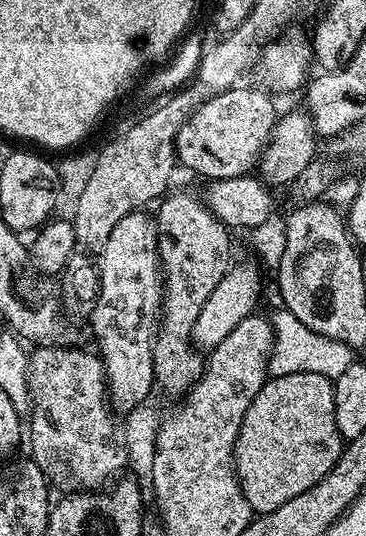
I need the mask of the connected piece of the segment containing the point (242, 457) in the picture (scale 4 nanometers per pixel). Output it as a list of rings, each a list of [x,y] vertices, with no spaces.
[[[313,372],[270,378],[256,392],[252,404],[248,404],[234,445],[234,472],[244,500],[248,500],[255,515],[272,512],[324,479],[341,456],[343,447],[344,439],[335,422],[333,381]]]

